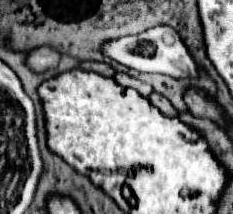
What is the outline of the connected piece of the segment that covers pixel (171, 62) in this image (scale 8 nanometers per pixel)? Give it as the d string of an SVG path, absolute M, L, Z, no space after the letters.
M167 25L151 27L139 35L129 35L129 37L121 37L115 41L107 41L103 45L103 53L109 59L115 59L129 69L137 69L137 71L145 71L145 73L161 73L161 75L169 75L173 79L185 79L185 77L199 75L197 63L189 55L179 33Z

